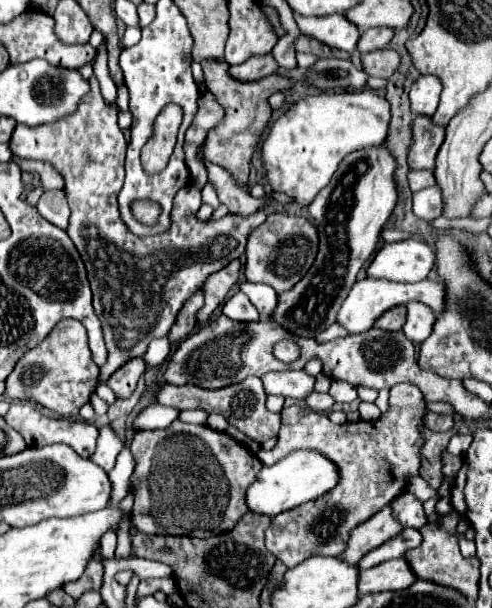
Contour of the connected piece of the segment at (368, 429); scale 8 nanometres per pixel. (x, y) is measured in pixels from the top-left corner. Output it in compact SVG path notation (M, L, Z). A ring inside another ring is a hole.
M401 383L391 389L391 411L375 423L343 423L335 425L327 415L309 407L283 407L281 431L277 445L271 451L259 451L263 465L271 466L297 449L309 449L325 455L339 469L339 483L325 495L291 511L273 517L267 529L267 549L287 567L295 567L313 555L339 555L349 539L349 533L359 523L373 517L391 503L407 485L407 475L419 471L421 449L421 417L425 401L421 391L411 383Z

